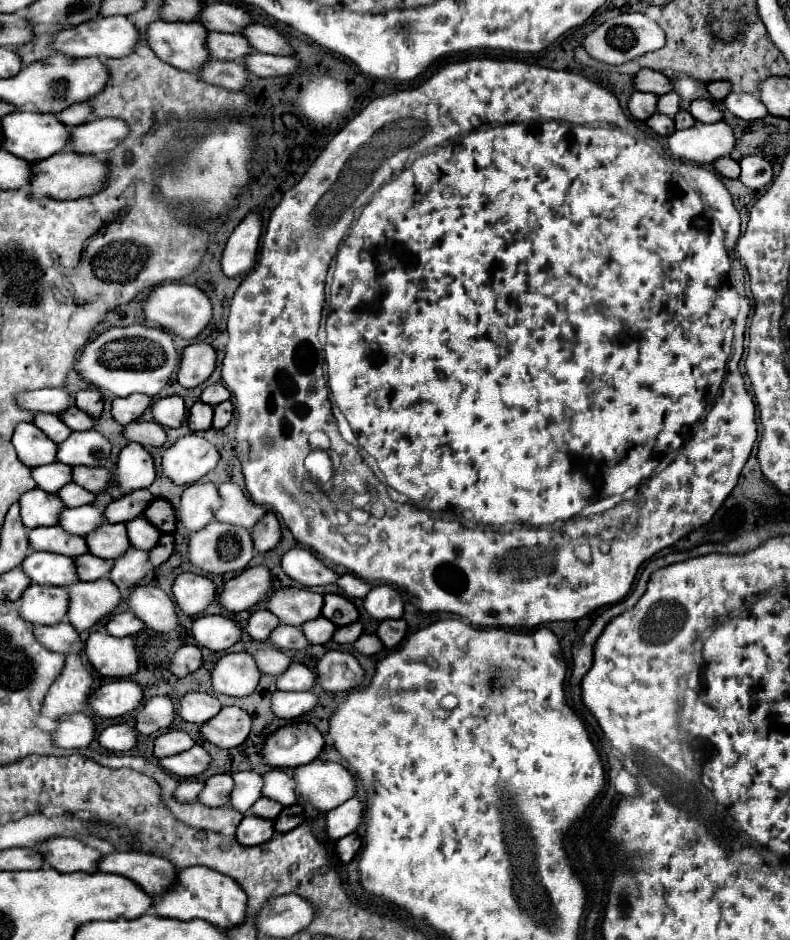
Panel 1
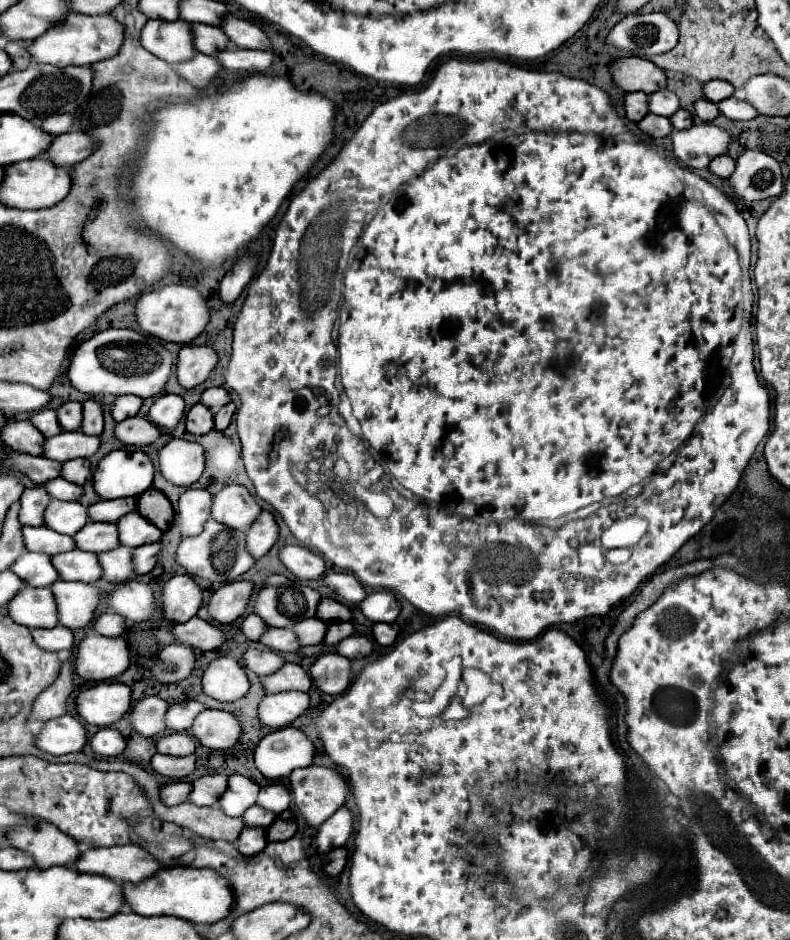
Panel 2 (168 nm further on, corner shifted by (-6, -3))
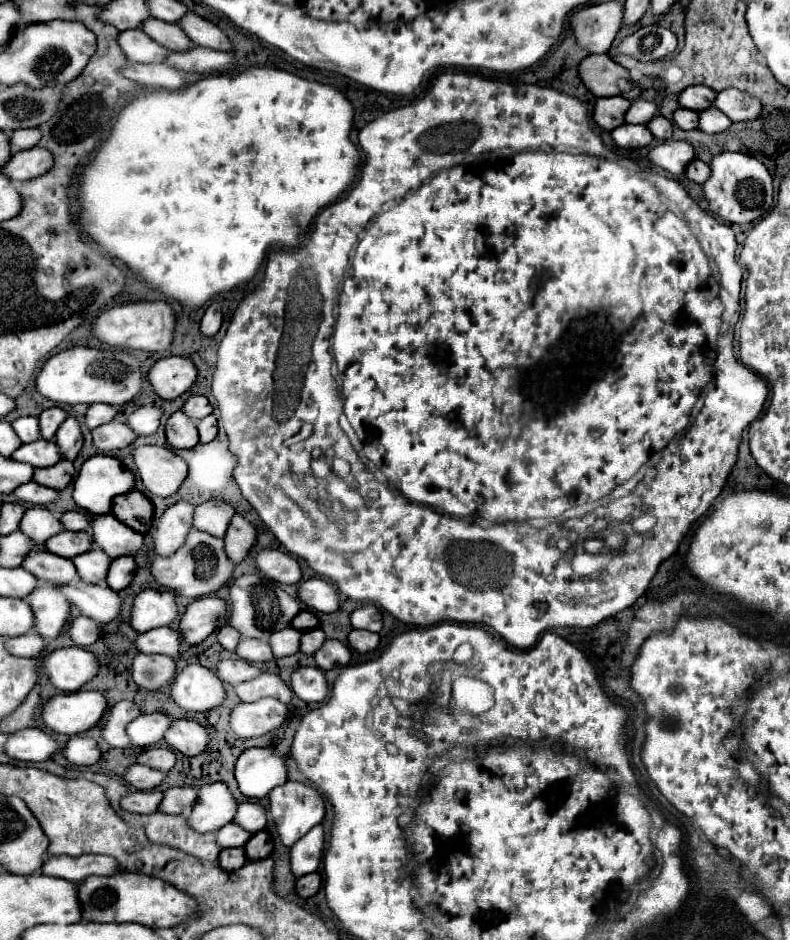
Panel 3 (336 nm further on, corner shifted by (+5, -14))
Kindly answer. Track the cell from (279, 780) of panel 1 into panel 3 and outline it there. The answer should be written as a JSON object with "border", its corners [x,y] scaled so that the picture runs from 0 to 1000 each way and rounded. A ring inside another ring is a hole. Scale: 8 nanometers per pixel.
{"border":[[[308,853],[308,855],[303,855],[303,862],[300,862],[300,868],[295,870],[295,874],[300,874],[303,879],[308,879],[318,887],[323,887],[323,885],[333,883],[338,877],[338,862],[325,853]]]}

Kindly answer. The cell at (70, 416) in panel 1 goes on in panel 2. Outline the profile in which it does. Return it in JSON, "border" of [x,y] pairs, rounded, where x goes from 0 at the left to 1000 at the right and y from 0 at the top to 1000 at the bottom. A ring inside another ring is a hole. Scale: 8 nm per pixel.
{"border":[[[86,427],[73,437],[73,450],[81,459],[99,459],[104,452],[104,429]]]}

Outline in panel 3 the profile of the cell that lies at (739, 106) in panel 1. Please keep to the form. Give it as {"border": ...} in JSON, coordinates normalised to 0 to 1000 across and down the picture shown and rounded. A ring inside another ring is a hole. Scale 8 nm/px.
{"border":[[[905,113],[885,119],[885,138],[895,140],[895,143],[910,143],[918,140],[928,130],[923,128],[923,123],[918,123],[913,117],[908,117]]]}

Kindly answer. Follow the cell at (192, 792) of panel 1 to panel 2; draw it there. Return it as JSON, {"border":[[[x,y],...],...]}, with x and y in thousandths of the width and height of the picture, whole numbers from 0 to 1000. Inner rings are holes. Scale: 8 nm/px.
{"border":[[[220,831],[220,833],[213,833],[203,839],[203,850],[205,850],[208,856],[228,856],[230,852],[238,850],[241,839],[243,839],[241,833]]]}

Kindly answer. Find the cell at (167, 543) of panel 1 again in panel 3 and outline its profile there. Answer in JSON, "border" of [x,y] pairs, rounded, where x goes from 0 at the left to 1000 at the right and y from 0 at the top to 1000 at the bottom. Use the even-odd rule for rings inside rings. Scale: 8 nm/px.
{"border":[[[153,591],[153,594],[143,596],[138,611],[135,611],[138,626],[148,628],[148,630],[161,626],[171,613],[171,606],[173,606],[173,600],[171,600],[168,591]]]}

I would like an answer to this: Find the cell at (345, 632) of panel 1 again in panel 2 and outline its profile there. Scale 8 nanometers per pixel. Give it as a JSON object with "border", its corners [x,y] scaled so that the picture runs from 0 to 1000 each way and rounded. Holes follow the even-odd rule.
{"border":[[[435,661],[435,663],[420,663],[420,665],[415,665],[415,671],[410,676],[410,684],[413,686],[425,686],[425,684],[430,684],[435,678],[441,678],[446,673],[448,673],[446,663],[441,663],[441,661]]]}

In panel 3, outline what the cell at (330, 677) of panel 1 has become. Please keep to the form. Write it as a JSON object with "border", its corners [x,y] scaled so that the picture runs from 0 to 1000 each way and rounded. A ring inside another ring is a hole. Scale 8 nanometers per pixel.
{"border":[[[401,709],[373,713],[368,719],[368,734],[386,747],[411,747],[416,743],[411,715]]]}

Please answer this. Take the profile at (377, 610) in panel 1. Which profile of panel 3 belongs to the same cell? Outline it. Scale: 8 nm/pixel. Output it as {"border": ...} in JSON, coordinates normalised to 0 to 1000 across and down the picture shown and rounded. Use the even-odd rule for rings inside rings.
{"border":[[[467,643],[467,645],[457,645],[457,647],[447,649],[444,664],[447,664],[447,668],[457,668],[457,670],[467,670],[467,672],[482,672],[485,657],[482,657],[480,647]]]}

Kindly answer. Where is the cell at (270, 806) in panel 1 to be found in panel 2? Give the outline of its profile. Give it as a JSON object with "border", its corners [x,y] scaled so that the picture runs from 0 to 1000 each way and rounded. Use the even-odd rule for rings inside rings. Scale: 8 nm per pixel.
{"border":[[[319,856],[309,867],[306,867],[306,873],[311,880],[332,880],[332,882],[339,882],[344,878],[344,873],[349,871],[349,867],[344,863],[337,863],[327,856]]]}

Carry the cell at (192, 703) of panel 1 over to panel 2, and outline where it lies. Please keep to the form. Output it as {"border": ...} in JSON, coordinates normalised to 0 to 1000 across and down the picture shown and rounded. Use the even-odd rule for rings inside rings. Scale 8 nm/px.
{"border":[[[233,746],[233,748],[223,748],[223,750],[215,750],[210,761],[208,761],[208,769],[210,769],[210,776],[220,776],[220,778],[235,778],[243,773],[248,761],[253,756],[258,756],[261,752],[251,746]]]}

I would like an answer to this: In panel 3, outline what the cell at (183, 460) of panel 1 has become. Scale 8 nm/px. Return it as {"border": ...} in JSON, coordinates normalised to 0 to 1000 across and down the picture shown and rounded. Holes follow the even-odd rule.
{"border":[[[178,474],[171,477],[168,489],[184,519],[196,528],[216,528],[237,509],[237,491],[216,477]]]}

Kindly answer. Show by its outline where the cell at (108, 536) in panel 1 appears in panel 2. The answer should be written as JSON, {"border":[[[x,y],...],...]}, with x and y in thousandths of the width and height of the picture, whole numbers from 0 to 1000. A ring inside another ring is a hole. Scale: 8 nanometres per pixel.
{"border":[[[111,554],[106,559],[106,563],[101,563],[101,567],[96,567],[91,573],[94,573],[99,584],[116,586],[116,588],[139,586],[139,584],[152,580],[149,565],[147,565],[144,556],[116,556],[116,554]],[[111,582],[122,582],[122,584],[111,584]]]}

